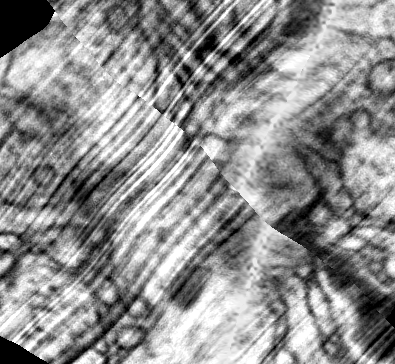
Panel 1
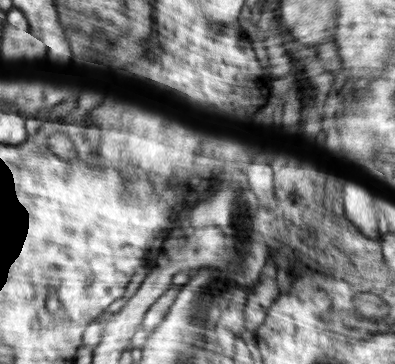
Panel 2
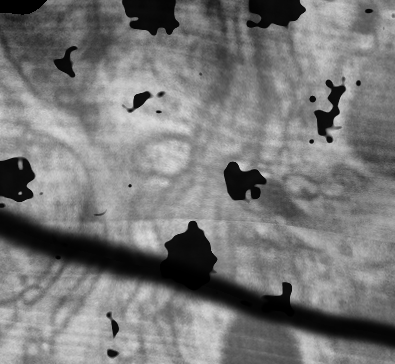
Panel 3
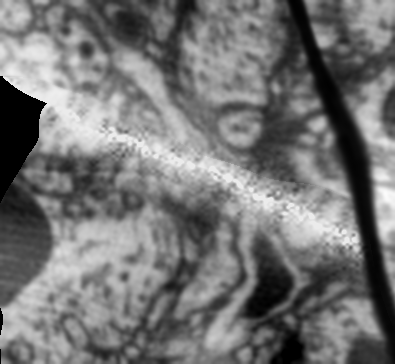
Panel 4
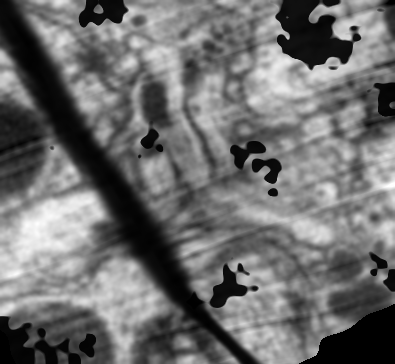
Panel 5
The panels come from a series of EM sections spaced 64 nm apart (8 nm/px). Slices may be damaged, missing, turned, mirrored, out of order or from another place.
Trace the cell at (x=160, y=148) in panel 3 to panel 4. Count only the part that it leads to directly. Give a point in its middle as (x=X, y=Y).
(x=240, y=128)

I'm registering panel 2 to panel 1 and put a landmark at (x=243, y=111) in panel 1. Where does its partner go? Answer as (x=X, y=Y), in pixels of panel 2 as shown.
(x=300, y=189)

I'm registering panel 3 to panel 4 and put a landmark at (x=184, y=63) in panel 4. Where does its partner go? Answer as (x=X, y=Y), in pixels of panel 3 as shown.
(x=104, y=99)

